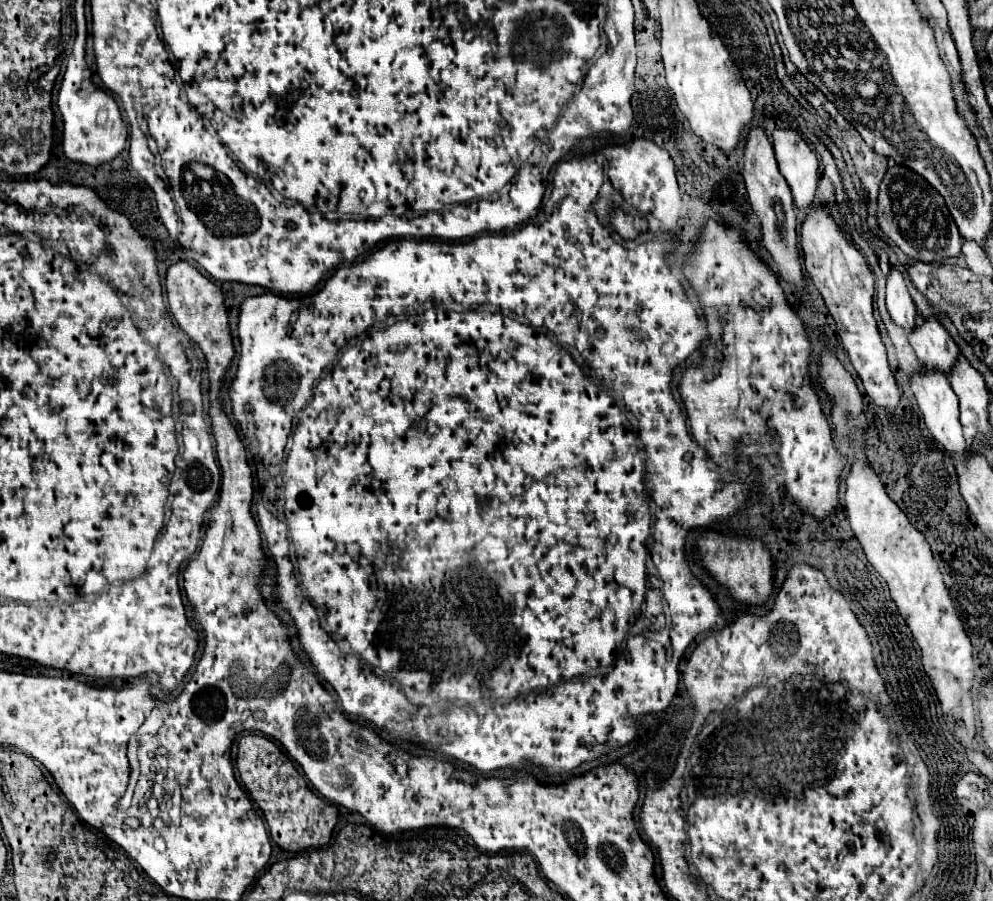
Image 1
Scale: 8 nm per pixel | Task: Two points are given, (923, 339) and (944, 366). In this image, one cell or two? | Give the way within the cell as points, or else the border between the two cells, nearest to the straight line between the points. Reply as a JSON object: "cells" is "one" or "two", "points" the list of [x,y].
{"cells":"one","points":[[935,352]]}

